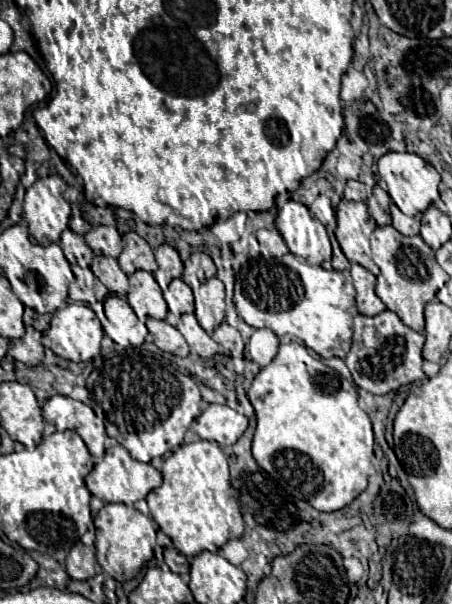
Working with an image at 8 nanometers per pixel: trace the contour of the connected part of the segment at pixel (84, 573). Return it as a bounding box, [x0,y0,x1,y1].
[66,543,96,579]

